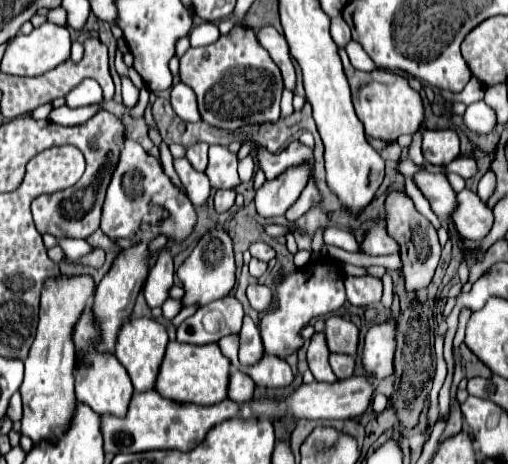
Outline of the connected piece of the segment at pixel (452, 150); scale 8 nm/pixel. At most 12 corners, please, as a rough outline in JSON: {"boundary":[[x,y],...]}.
{"boundary":[[427,130],[423,156],[447,166],[459,156],[453,130]]}

